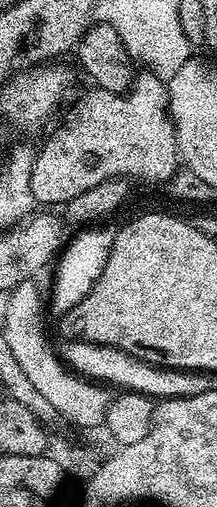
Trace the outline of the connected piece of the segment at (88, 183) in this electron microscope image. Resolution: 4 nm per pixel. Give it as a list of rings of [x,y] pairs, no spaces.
[[[142,73],[135,78],[133,87],[125,95],[117,95],[99,88],[96,92],[96,107],[88,107],[94,117],[63,118],[60,127],[46,139],[46,144],[34,156],[32,165],[32,197],[35,204],[59,203],[65,205],[72,197],[80,197],[84,189],[92,189],[92,185],[100,185],[100,181],[109,179],[129,179],[142,183],[158,183],[165,185],[179,170],[180,156],[178,142],[174,132],[174,121],[170,117],[170,92],[167,84],[158,76]]]

